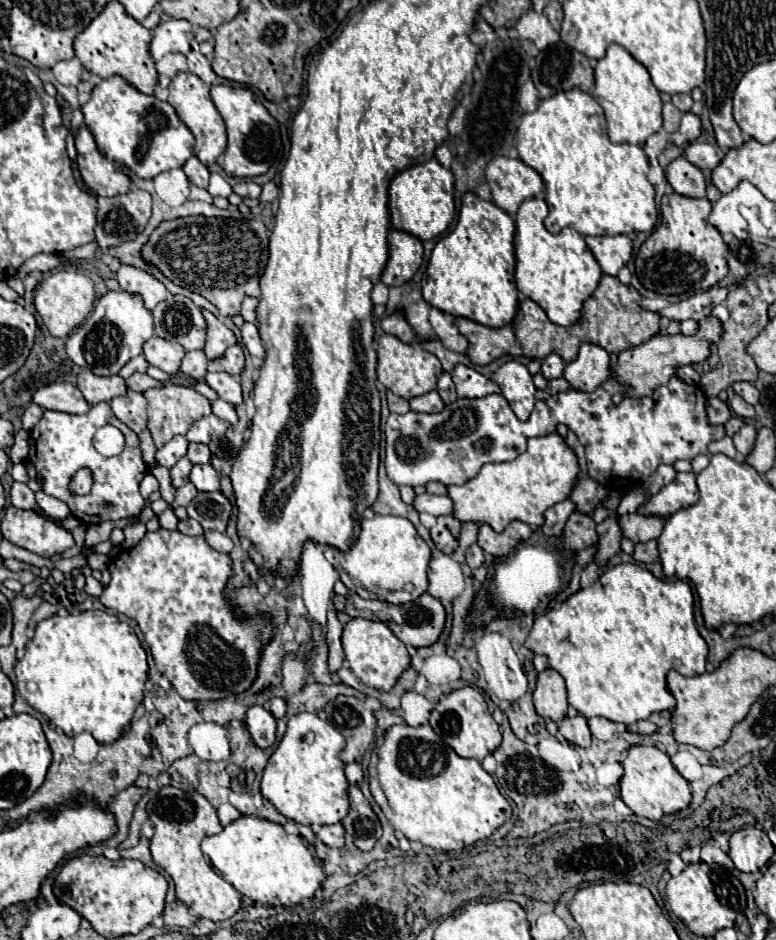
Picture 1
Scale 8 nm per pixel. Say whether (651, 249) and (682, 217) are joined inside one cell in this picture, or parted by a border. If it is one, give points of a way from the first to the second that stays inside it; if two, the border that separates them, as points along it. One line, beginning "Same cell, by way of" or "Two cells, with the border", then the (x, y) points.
Same cell, by way of (658, 246), (681, 223)

